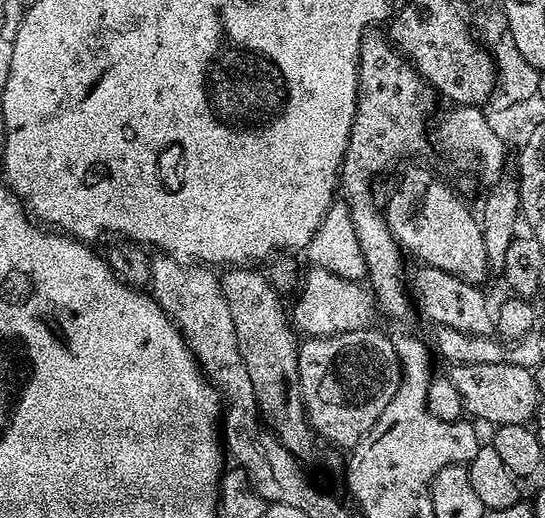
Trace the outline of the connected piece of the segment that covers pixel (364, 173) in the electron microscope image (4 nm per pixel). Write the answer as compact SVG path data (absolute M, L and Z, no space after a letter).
M368 29L360 37L357 81L355 120L349 133L343 166L339 168L337 187L351 214L351 229L356 234L357 245L367 266L365 279L378 310L395 319L407 319L411 315L413 299L405 282L405 271L403 275L405 255L390 233L380 204L375 204L371 196L371 178L381 174L386 167L393 166L398 159L426 149L427 135L429 139L427 118L435 107L437 95L379 29Z

